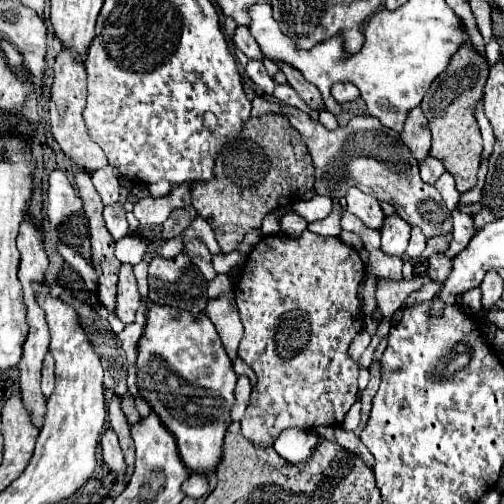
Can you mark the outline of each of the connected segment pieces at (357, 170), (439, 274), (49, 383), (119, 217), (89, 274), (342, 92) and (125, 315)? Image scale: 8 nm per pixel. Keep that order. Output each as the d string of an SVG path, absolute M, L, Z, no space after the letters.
M266 98L252 100L252 116L264 114L282 114L290 120L290 124L302 134L302 140L308 146L316 168L316 192L344 198L346 190L352 186L360 188L374 198L392 204L400 218L406 220L410 226L420 226L426 238L440 236L453 230L451 211L446 208L442 196L436 192L434 186L422 182L418 174L418 166L410 162L410 150L402 142L400 134L394 130L386 130L374 116L356 116L350 120L346 128L326 130L320 122L312 120L308 114L294 110L294 106L282 106L282 102L270 102Z
M434 252L428 258L428 274L432 280L444 282L450 276L450 266L452 266L452 256L446 256L444 252Z
M48 352L44 358L44 364L42 364L42 392L48 398L52 394L52 390L54 390L54 358Z
M112 204L104 208L104 220L106 228L112 234L114 240L120 240L128 234L128 222L126 222L126 210L120 204Z
M56 244L56 250L58 250L58 254L64 258L64 262L68 262L68 264L82 276L86 288L88 288L88 290L96 290L96 282L98 282L96 270L94 270L76 250L72 250L72 248L64 246L64 244Z
M334 84L332 86L332 96L336 98L338 104L344 104L344 102L356 100L360 96L360 92L352 84Z
M122 264L122 268L120 268L120 280L118 280L116 316L124 324L130 324L130 322L134 322L138 306L140 306L140 292L138 292L136 276L134 276L130 264Z

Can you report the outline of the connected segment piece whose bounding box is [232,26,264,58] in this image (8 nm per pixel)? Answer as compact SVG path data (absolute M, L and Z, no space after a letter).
M238 26L232 40L234 40L236 48L242 50L248 58L264 58L258 44L256 44L256 40L252 38L252 34L250 34L250 30L246 26Z

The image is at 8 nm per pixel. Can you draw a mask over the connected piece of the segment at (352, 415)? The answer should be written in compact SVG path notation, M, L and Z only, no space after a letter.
M356 400L354 402L354 406L348 410L348 414L346 414L346 418L344 418L344 422L342 422L342 428L346 430L346 432L354 432L356 428L358 428L358 424L360 424L360 402Z

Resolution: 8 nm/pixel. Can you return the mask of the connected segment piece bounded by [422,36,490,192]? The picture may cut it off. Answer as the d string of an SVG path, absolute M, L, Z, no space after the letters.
M468 36L468 40L458 48L458 54L450 60L450 66L432 82L430 90L422 100L422 110L430 120L432 148L430 154L440 158L446 170L456 178L456 190L468 192L476 186L476 172L480 166L482 136L476 122L476 104L482 100L482 90L488 78L490 64L482 56Z

